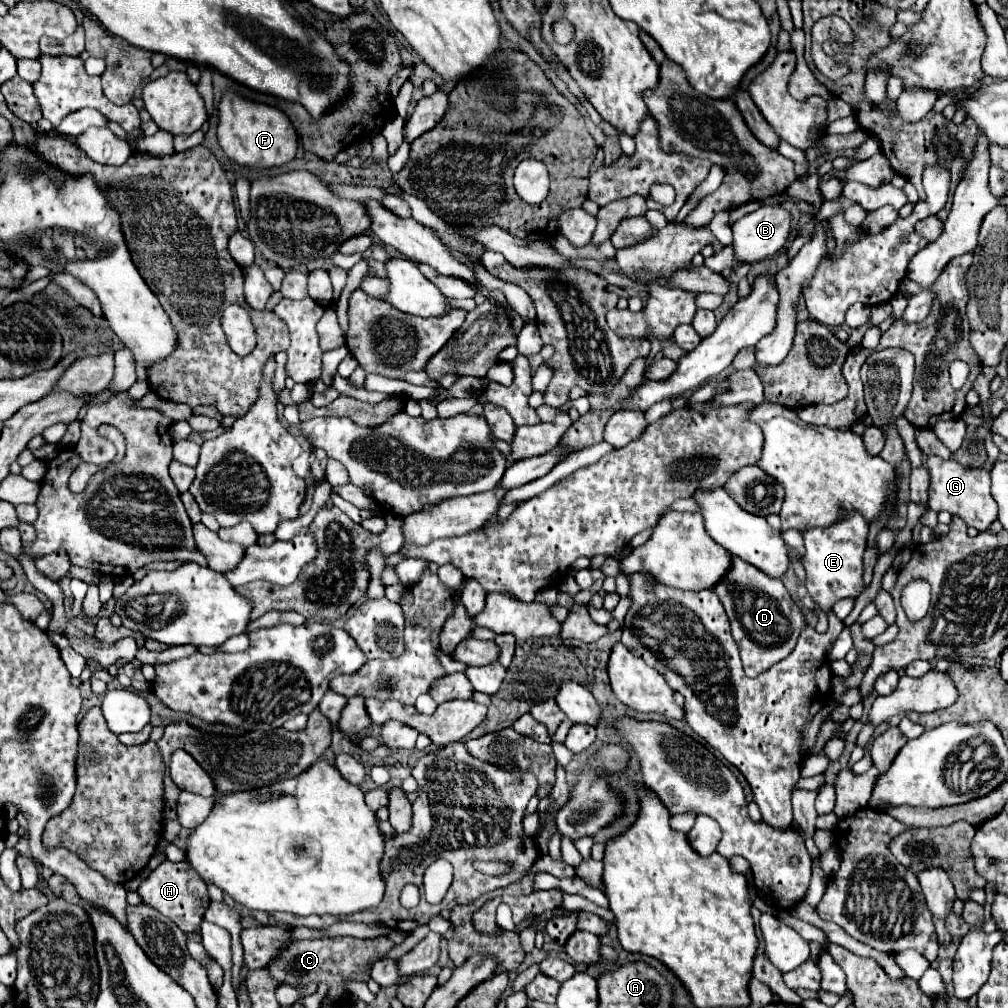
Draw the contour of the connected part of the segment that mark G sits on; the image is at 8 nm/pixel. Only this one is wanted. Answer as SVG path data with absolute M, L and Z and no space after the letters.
M930 456L928 458L928 470L930 470L928 504L934 512L948 510L950 514L964 518L964 522L968 526L974 526L976 530L982 530L982 532L998 518L998 506L990 494L988 472L984 468L970 468L970 466L958 464L952 458L942 460L938 456Z

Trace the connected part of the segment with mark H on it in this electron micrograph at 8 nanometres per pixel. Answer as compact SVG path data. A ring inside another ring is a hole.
M164 860L156 870L152 870L148 874L148 878L142 880L142 884L138 886L138 894L144 902L148 902L148 906L154 906L160 914L168 916L186 934L192 934L192 932L200 930L202 916L204 916L204 912L210 904L206 884L200 882L200 878L196 878L196 874L192 874L192 870L188 870L186 862Z

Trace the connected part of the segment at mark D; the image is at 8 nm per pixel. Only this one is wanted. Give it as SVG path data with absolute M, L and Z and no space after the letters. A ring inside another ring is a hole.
M732 556L728 574L710 590L720 598L730 618L732 636L740 648L744 672L748 676L754 678L762 674L772 664L780 662L792 652L792 646L796 644L796 638L800 634L800 626L804 626L806 620L804 614L798 610L798 606L792 602L782 580L770 578L756 566L740 560L738 556Z

